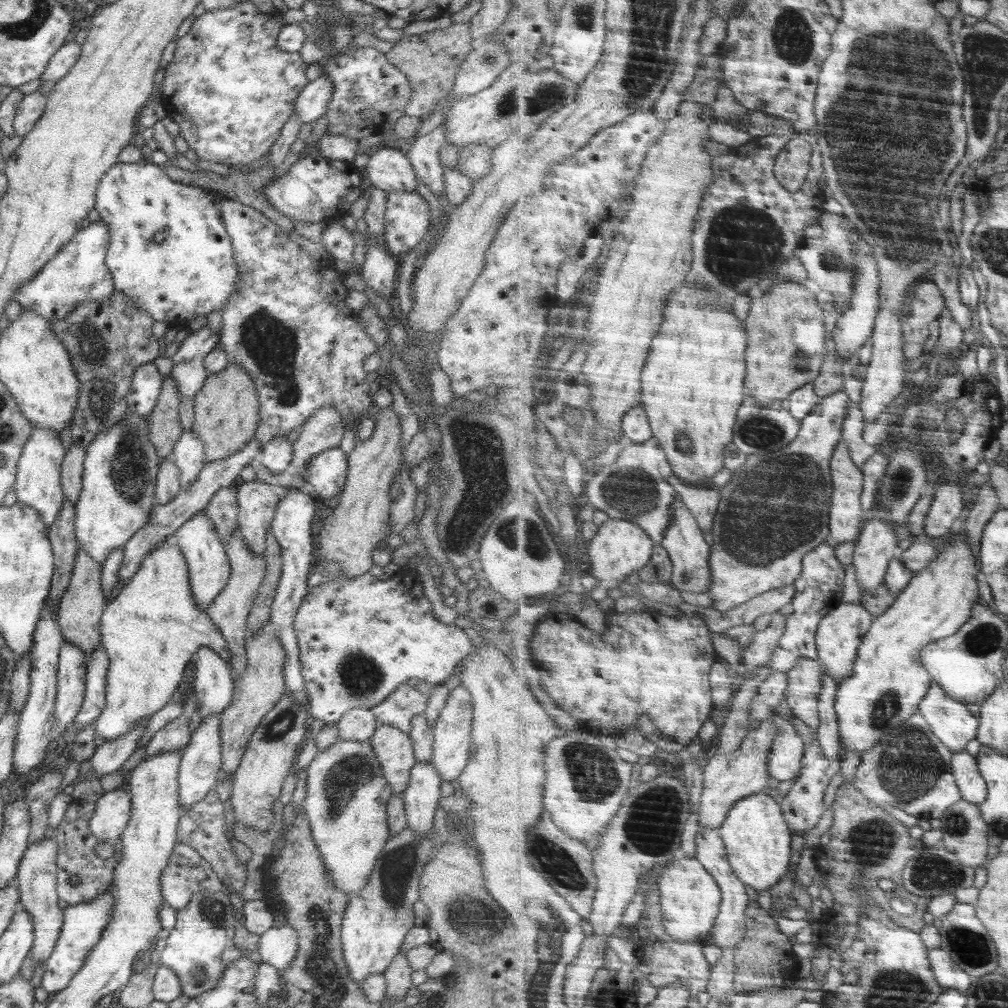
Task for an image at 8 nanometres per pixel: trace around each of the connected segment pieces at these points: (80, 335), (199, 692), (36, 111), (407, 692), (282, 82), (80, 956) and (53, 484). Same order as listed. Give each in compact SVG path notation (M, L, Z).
M114 291L107 301L94 301L78 305L62 320L50 323L50 330L54 332L62 346L70 356L74 373L80 382L80 396L78 396L78 410L72 422L72 442L84 450L97 437L97 434L107 431L111 426L122 423L127 413L127 395L131 388L134 372L142 364L152 364L160 354L160 345L152 333L153 318L145 310L135 305L131 298L120 291Z
M201 646L194 654L193 690L201 718L220 715L233 697L233 682L229 662L209 646Z
M35 91L24 95L13 117L14 134L24 137L34 128L36 121L41 119L47 103L47 94Z
M409 682L398 686L392 694L386 697L385 701L380 702L379 705L373 706L371 711L378 723L394 726L394 728L401 730L403 733L409 734L413 716L423 714L428 701L429 698L416 689L415 683Z
M242 2L242 4L232 5L226 9L216 9L206 11L201 16L194 19L190 30L185 36L177 40L176 49L174 51L172 61L165 67L164 79L162 83L162 109L165 114L170 117L178 126L180 126L180 135L188 143L189 148L196 152L197 157L203 164L212 160L212 162L220 162L230 167L230 170L238 170L240 172L249 172L253 170L255 160L264 157L270 146L278 141L280 130L285 122L293 113L295 98L302 92L303 86L309 80L306 78L306 69L308 64L302 61L299 53L291 53L282 50L277 45L277 38L282 30L282 14L274 10L272 13L259 13L256 5L252 2Z
M105 888L98 898L77 905L68 905L63 909L63 925L52 955L45 962L46 970L42 974L41 986L49 994L64 990L74 975L82 968L84 961L94 946L98 944L103 930L108 926L113 912L112 889Z
M33 425L32 434L26 441L17 464L14 484L17 502L37 510L46 528L55 521L58 516L57 512L62 508L65 499L62 486L60 486L65 451L66 448L62 446L61 437L54 431Z

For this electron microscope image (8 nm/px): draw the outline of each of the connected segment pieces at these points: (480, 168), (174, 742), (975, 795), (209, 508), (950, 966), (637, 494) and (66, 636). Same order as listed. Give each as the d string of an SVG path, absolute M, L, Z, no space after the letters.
M473 144L459 148L459 161L456 167L474 182L491 171L492 162L493 149L486 145Z
M180 715L164 728L158 730L147 744L146 755L143 759L158 753L185 748L191 739L190 726L188 725L189 719L184 715Z
M967 750L955 752L953 773L961 786L964 800L979 805L989 797L989 784L979 767L979 760Z
M236 487L220 488L207 502L204 511L214 523L218 538L225 546L233 530L238 527L239 506L236 498Z
M940 948L929 950L930 959L933 960L933 969L937 979L948 989L958 989L966 992L974 982L974 977L960 967L950 954Z
M656 436L645 443L635 443L628 447L620 458L611 463L611 466L598 466L590 475L586 486L586 495L591 500L594 508L605 511L612 519L624 519L638 523L657 543L662 543L673 519L673 504L679 492L675 485L669 482L674 476L673 464L664 452L662 444L658 442Z
M78 549L70 584L57 606L58 626L64 642L70 641L89 656L101 645L101 617L107 605L101 585L101 566L84 550Z

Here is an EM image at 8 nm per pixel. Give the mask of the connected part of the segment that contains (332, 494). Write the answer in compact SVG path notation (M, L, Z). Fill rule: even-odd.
M340 447L315 454L306 468L308 490L322 502L333 503L346 484L348 470L347 454Z

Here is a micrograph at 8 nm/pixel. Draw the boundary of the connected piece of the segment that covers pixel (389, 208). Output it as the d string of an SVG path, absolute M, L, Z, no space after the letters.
M416 191L387 193L384 244L389 252L408 253L422 241L431 224L428 203Z

